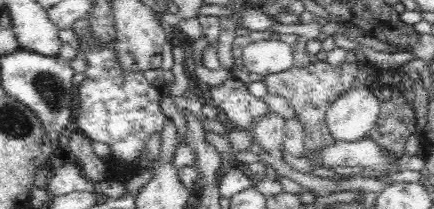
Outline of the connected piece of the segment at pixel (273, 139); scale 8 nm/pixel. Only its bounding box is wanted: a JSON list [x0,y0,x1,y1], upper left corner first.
[252,113,286,156]

